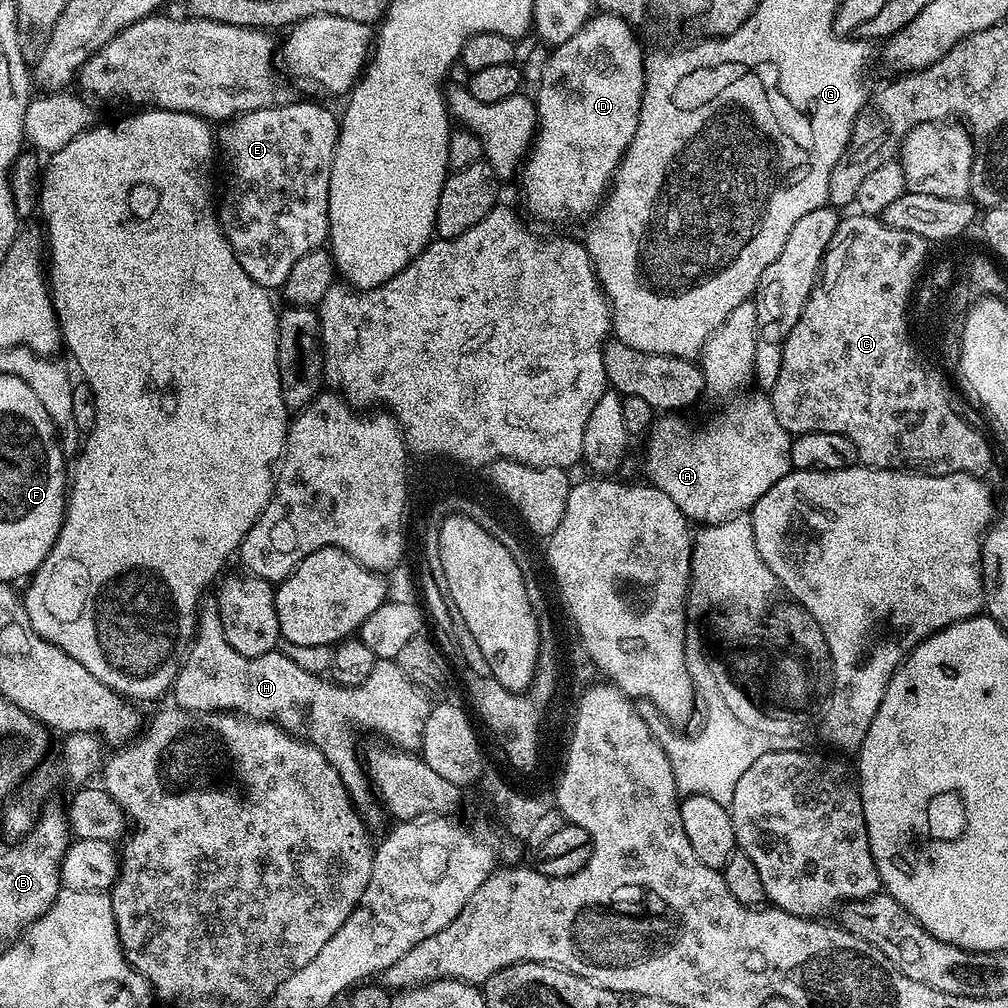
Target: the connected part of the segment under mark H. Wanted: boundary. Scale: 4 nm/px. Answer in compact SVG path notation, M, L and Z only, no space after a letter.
M205 598L200 602L200 611L196 617L196 635L188 646L183 657L180 673L176 676L174 693L175 703L188 712L234 712L248 716L252 720L266 720L269 724L277 724L286 732L307 740L338 770L342 782L346 786L352 803L360 810L365 824L375 826L382 817L382 808L374 795L374 789L366 775L365 765L356 757L356 728L364 732L377 732L381 741L402 752L416 752L423 745L426 718L430 700L408 681L406 674L397 666L395 660L377 659L374 670L370 670L370 678L358 686L344 688L328 678L321 678L314 673L302 670L286 656L273 650L261 656L243 656L226 642L222 630L222 618L215 599Z

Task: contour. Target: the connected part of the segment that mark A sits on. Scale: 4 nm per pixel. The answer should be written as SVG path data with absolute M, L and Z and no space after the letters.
M751 299L743 300L738 306L734 306L734 310L726 318L726 322L722 326L718 326L718 330L714 330L711 338L704 343L704 351L698 357L698 363L701 370L704 371L704 386L707 395L713 396L716 400L728 400L724 404L724 409L720 412L720 417L713 424L708 424L705 428L700 428L697 432L692 432L692 428L683 420L680 414L664 414L653 423L650 431L647 433L648 453L644 456L644 468L648 471L647 479L650 481L651 487L662 490L670 498L674 498L674 506L678 506L678 510L682 510L682 514L697 525L707 526L710 524L721 524L727 520L732 520L736 516L743 516L751 513L752 508L758 502L758 498L762 498L762 494L766 494L766 490L770 490L770 486L774 486L774 482L782 479L786 473L793 471L792 459L790 458L790 450L792 449L793 437L782 426L782 422L778 422L778 418L774 414L774 406L771 399L765 393L759 390L751 390L754 384L754 350L756 349L756 306Z

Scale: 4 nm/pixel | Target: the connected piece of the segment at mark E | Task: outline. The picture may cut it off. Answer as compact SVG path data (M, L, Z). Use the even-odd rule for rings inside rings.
M300 100L297 104L276 104L265 108L259 108L253 112L244 112L240 116L232 117L230 122L219 125L215 133L216 143L222 153L222 164L224 160L224 197L218 200L218 215L220 217L220 228L224 236L230 242L238 262L242 262L242 270L254 278L264 288L269 290L283 289L286 282L286 274L290 274L290 266L298 262L306 254L323 249L328 239L328 203L330 202L330 170L336 153L336 137L338 135L338 116L330 109L323 108L320 104L311 104L308 100Z

